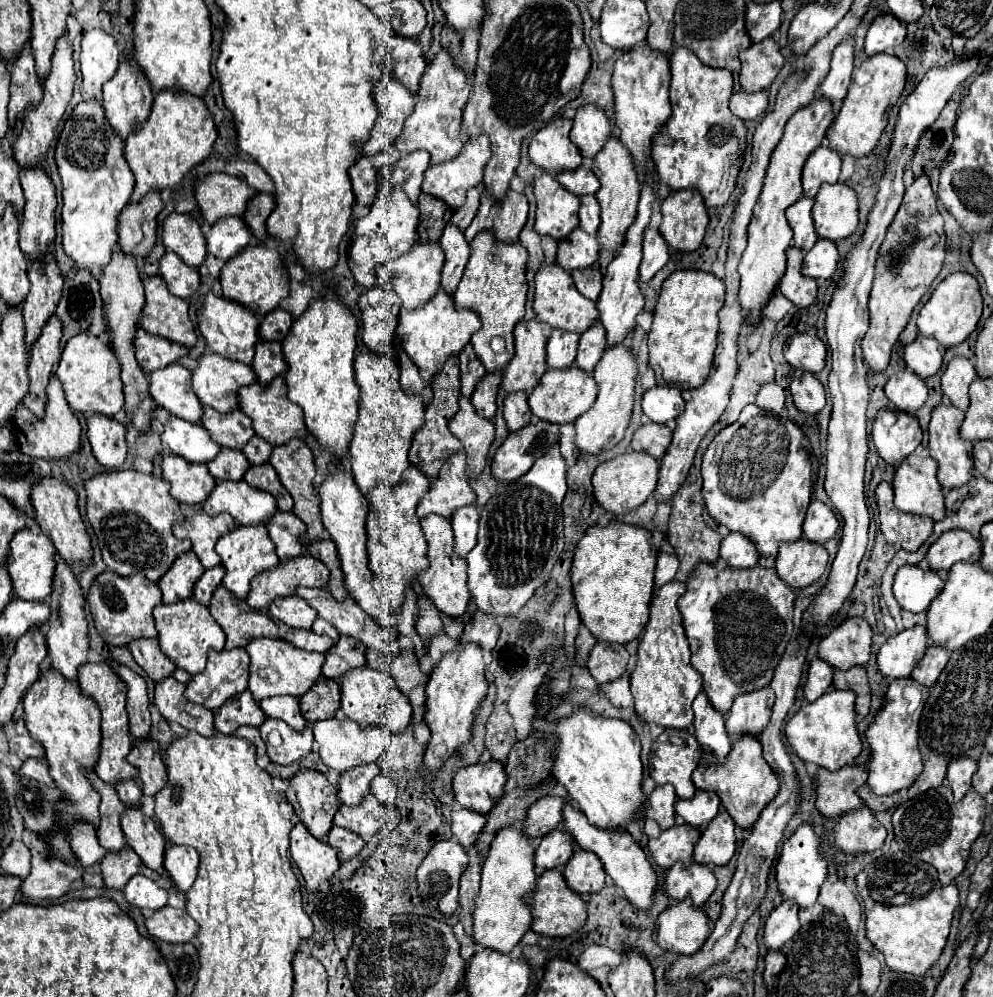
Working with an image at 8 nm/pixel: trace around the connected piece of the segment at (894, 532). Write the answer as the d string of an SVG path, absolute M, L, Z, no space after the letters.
M881 482L875 490L875 496L885 540L895 548L915 552L931 536L933 520L929 516L917 516L897 510L893 504L893 486L889 482Z

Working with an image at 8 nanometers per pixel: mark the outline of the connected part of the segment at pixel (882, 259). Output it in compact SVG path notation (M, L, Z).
M923 174L907 188L905 198L887 230L885 242L879 248L879 258L875 264L875 280L869 296L869 316L871 326L861 340L863 358L873 372L887 368L891 350L905 330L909 316L923 294L929 290L931 282L941 272L945 260L945 234L943 218L937 212L937 198L933 194L929 176Z

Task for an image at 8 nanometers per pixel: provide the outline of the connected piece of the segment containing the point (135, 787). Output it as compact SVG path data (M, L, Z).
M135 780L119 782L115 790L117 790L117 796L121 798L121 802L123 802L125 806L141 806L143 792L141 792L141 786L139 786Z

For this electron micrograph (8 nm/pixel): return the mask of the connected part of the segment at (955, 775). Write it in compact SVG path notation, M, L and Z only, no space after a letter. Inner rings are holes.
M959 758L959 760L953 760L949 764L947 780L953 788L955 802L961 802L963 796L971 790L971 778L973 778L975 770L977 770L977 762L969 760L969 758Z

